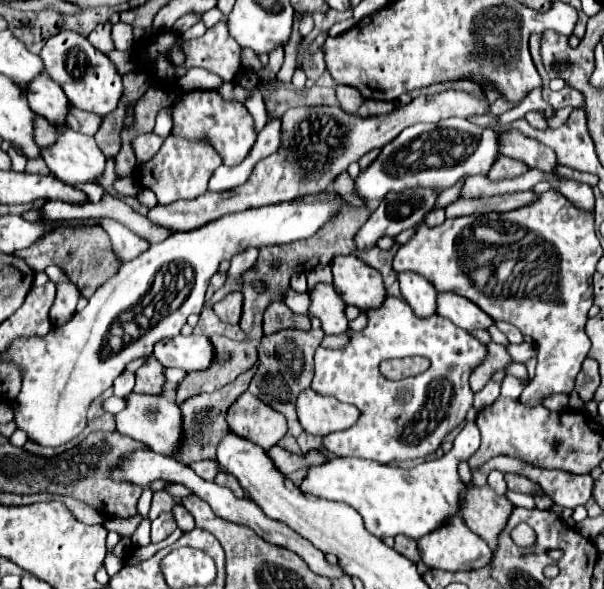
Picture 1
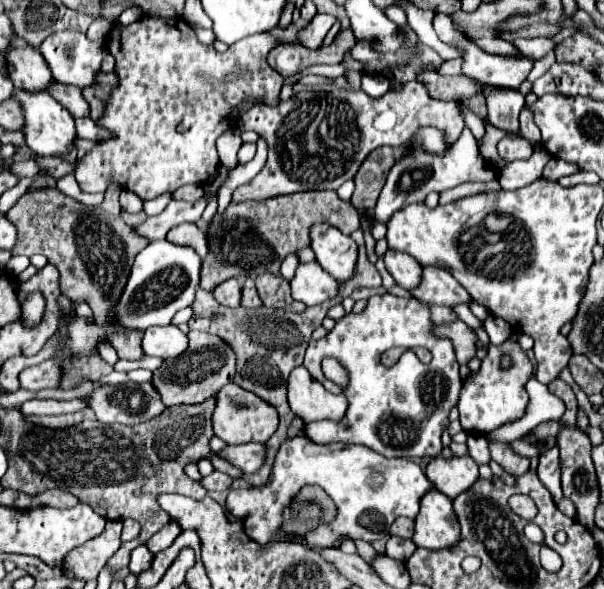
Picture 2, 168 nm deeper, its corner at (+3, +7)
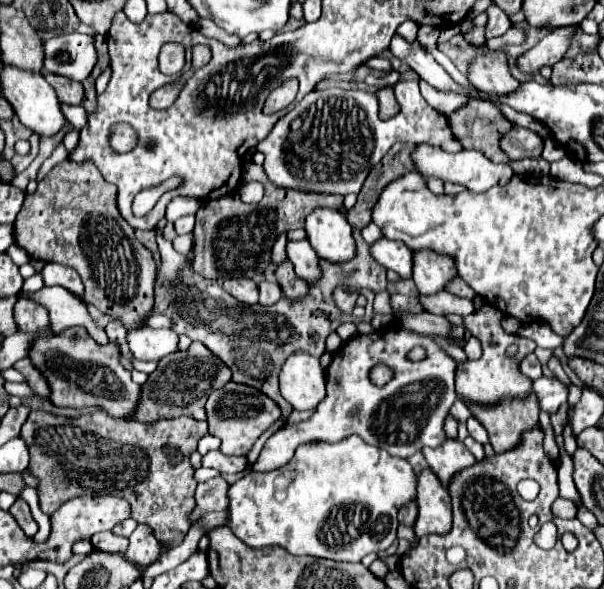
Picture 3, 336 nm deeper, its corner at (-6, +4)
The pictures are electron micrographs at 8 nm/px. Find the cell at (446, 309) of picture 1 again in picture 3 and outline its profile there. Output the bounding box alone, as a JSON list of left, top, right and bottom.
[413,252,457,296]

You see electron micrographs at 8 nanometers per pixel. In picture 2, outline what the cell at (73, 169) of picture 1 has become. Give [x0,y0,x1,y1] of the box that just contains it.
[14,87,76,157]

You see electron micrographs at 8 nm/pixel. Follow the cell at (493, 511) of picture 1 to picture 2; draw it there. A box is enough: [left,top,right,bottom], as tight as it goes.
[426,455,480,499]

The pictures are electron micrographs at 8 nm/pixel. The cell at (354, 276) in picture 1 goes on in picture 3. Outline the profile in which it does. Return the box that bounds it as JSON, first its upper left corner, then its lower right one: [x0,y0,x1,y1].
[307,208,355,264]

